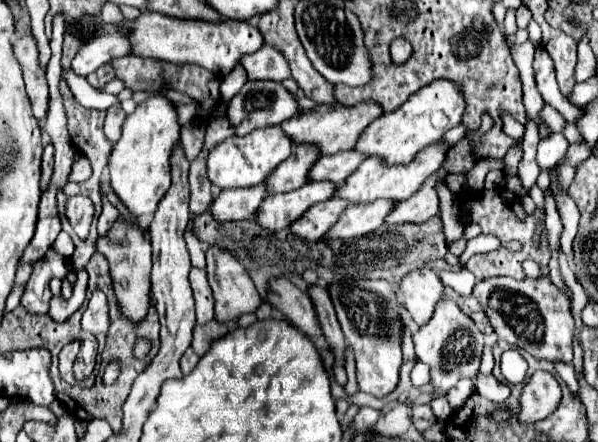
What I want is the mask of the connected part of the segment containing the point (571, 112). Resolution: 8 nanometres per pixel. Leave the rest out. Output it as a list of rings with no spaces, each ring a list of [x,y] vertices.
[[[537,48],[535,52],[535,80],[537,80],[537,90],[541,92],[543,100],[553,106],[565,120],[575,122],[575,118],[579,116],[579,106],[569,104],[563,94],[557,90],[557,82],[555,82],[555,70],[553,70],[553,62],[551,56],[547,54],[547,50]]]

